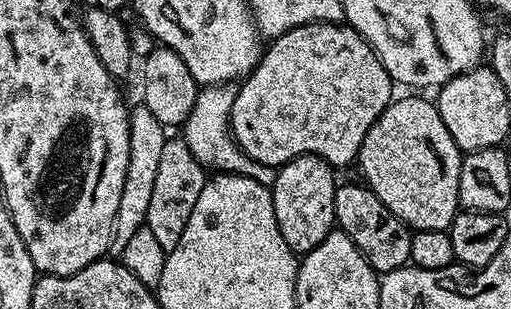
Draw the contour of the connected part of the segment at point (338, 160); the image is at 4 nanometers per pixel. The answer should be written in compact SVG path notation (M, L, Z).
M345 22L304 24L272 37L261 61L240 81L231 115L234 139L255 162L280 166L296 156L318 156L334 169L353 164L367 130L394 99L395 83L376 51Z

